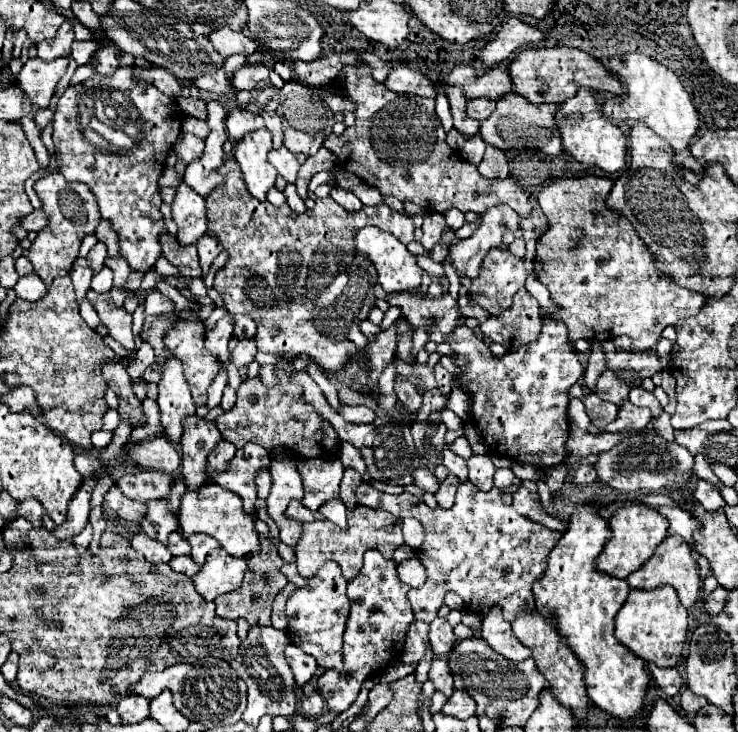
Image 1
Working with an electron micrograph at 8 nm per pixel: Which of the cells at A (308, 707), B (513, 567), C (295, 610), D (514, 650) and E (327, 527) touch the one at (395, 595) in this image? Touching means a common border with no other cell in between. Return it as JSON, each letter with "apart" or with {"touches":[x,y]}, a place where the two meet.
{"A":{"touches":[322,698]},"B":{"touches":[410,604]},"C":{"touches":[343,633]},"D":"apart","E":{"touches":[362,560]}}

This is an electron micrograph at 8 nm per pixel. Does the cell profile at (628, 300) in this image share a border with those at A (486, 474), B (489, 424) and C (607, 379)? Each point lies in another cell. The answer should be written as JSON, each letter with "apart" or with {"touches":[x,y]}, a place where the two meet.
{"A":"apart","B":{"touches":[563,323]},"C":{"touches":[642,350]}}

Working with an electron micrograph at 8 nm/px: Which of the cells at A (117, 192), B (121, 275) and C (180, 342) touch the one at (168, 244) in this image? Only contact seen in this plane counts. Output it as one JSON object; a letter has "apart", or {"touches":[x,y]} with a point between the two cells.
{"A":{"touches":[160,243]},"B":"apart","C":"apart"}

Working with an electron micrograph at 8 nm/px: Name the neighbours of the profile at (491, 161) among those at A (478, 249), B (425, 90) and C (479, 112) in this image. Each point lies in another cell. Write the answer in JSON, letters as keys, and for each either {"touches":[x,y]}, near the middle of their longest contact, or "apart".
{"A":"apart","B":"apart","C":"apart"}

